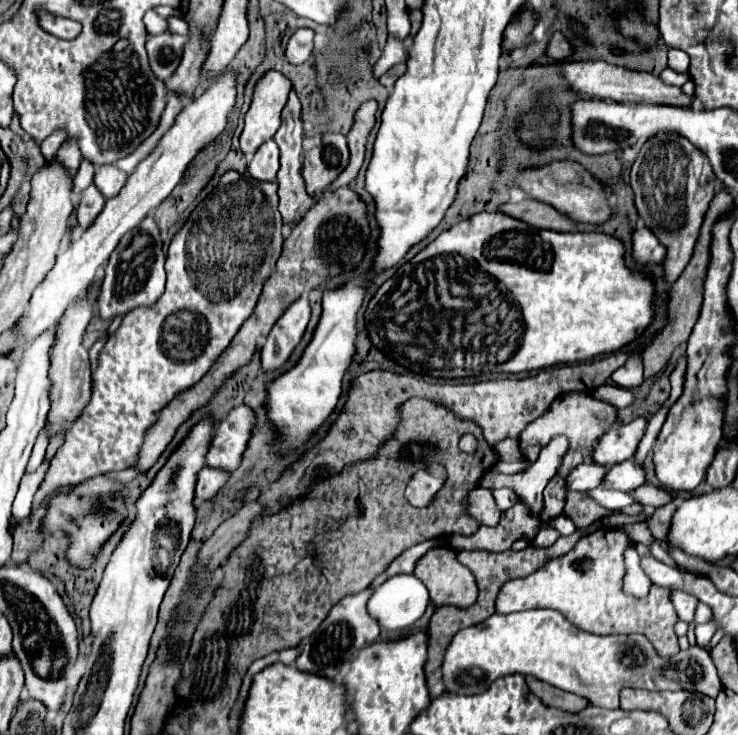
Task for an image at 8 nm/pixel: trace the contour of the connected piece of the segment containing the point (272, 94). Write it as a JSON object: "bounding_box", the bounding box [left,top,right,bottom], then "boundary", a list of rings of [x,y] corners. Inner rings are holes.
{"bounding_box":[240,71,292,157],"boundary":[[[268,71],[256,85],[252,105],[246,113],[246,125],[240,135],[240,149],[252,157],[256,149],[274,137],[280,127],[280,113],[288,101],[292,85],[280,71]]]}

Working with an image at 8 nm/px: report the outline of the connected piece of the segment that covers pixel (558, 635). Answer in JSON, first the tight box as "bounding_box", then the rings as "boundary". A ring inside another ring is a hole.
{"bounding_box":[442,609,720,709],"boundary":[[[532,609],[532,611],[510,613],[510,615],[496,613],[480,625],[458,631],[446,649],[442,671],[444,671],[446,691],[450,693],[476,695],[486,691],[498,677],[520,673],[520,675],[532,675],[542,681],[548,681],[550,685],[564,689],[568,693],[574,693],[586,699],[590,705],[604,707],[604,709],[618,707],[618,693],[622,687],[638,687],[648,691],[686,689],[686,691],[700,691],[710,697],[716,697],[720,691],[714,661],[700,647],[690,647],[686,651],[680,651],[674,657],[664,659],[656,653],[656,649],[652,647],[650,641],[646,641],[644,635],[632,635],[632,645],[630,645],[630,635],[594,635],[572,625],[562,613],[554,609]]]}

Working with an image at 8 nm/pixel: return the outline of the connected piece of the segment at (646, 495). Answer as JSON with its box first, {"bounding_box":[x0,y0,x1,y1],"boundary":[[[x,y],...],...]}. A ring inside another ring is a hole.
{"bounding_box":[634,485,676,507],"boundary":[[[642,485],[642,487],[634,489],[634,497],[640,499],[642,505],[654,505],[654,507],[662,507],[676,499],[670,489],[664,489],[658,485]]]}

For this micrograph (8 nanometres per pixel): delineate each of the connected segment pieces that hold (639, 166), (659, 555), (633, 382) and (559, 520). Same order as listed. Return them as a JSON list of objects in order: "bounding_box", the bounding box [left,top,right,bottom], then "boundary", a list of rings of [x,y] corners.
[{"bounding_box":[630,133,716,285],"boundary":[[[656,133],[656,137],[650,137],[644,143],[644,147],[638,153],[638,159],[634,161],[630,171],[630,185],[636,195],[634,203],[640,217],[654,231],[654,235],[668,247],[664,259],[664,281],[672,285],[692,257],[692,249],[704,221],[704,213],[708,211],[708,205],[716,195],[716,175],[712,173],[712,165],[708,157],[704,157],[704,153],[700,153],[700,149],[696,149],[696,145],[692,145],[686,137],[680,137],[678,133]]]},{"bounding_box":[649,540,677,568],"boundary":[[[660,540],[654,541],[652,545],[649,547],[650,548],[650,554],[658,559],[659,561],[662,561],[668,566],[677,568],[677,565],[675,561],[668,555],[666,552],[665,548],[663,547],[663,543]]]},{"bounding_box":[610,353,644,389],"boundary":[[[636,353],[630,355],[630,359],[626,361],[626,365],[620,367],[620,369],[616,369],[610,379],[618,387],[624,387],[624,389],[632,389],[632,387],[642,385],[644,377],[642,377],[642,361],[640,361],[640,357],[636,357]]]},{"bounding_box":[542,515,576,535],"boundary":[[[564,515],[552,519],[550,523],[542,523],[542,527],[554,527],[556,531],[560,531],[560,535],[572,535],[576,531],[576,527],[572,525],[572,521],[568,517],[564,517]]]}]

